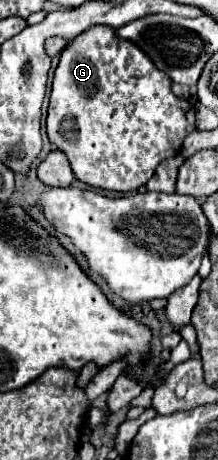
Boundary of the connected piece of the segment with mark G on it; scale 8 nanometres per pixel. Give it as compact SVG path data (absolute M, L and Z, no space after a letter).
M93 26L73 38L61 52L53 78L53 92L47 116L47 136L51 144L65 152L77 180L113 192L135 192L143 186L161 160L179 154L187 134L195 130L193 106L171 92L167 74L153 66L137 44L123 40L109 26Z

